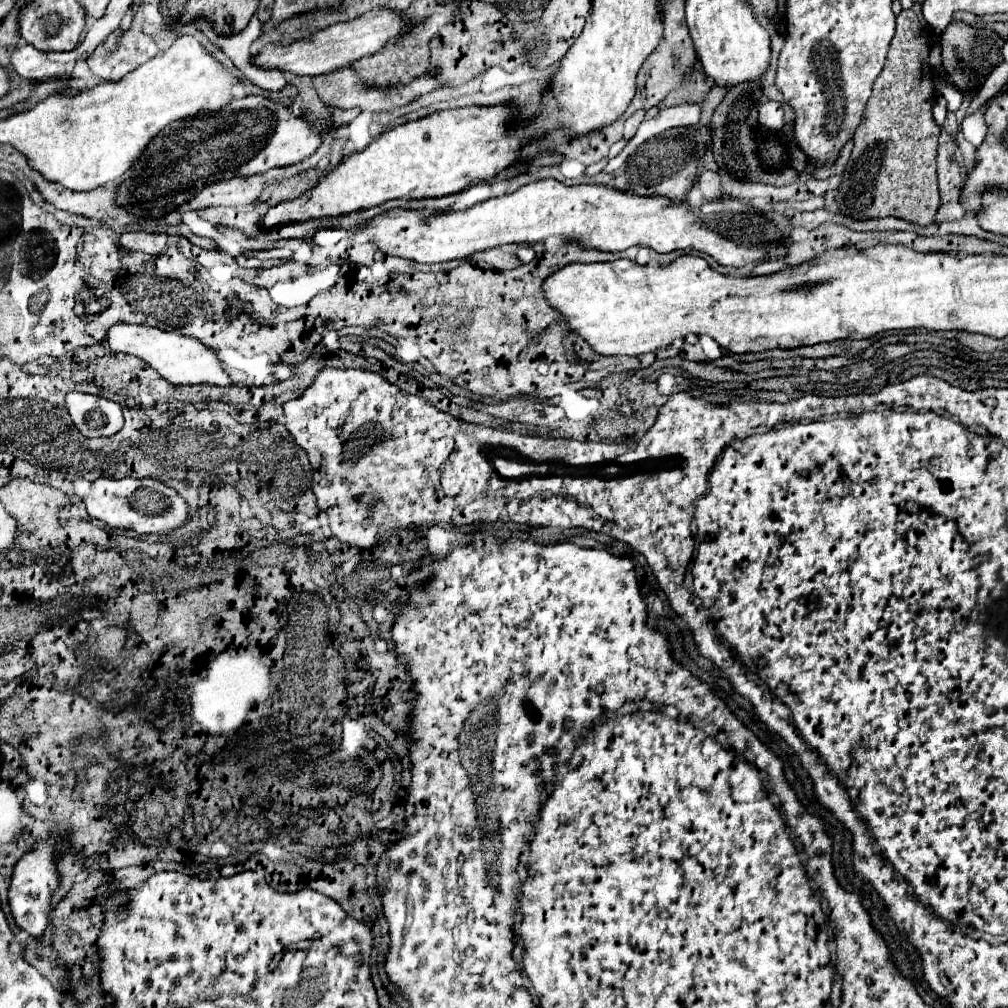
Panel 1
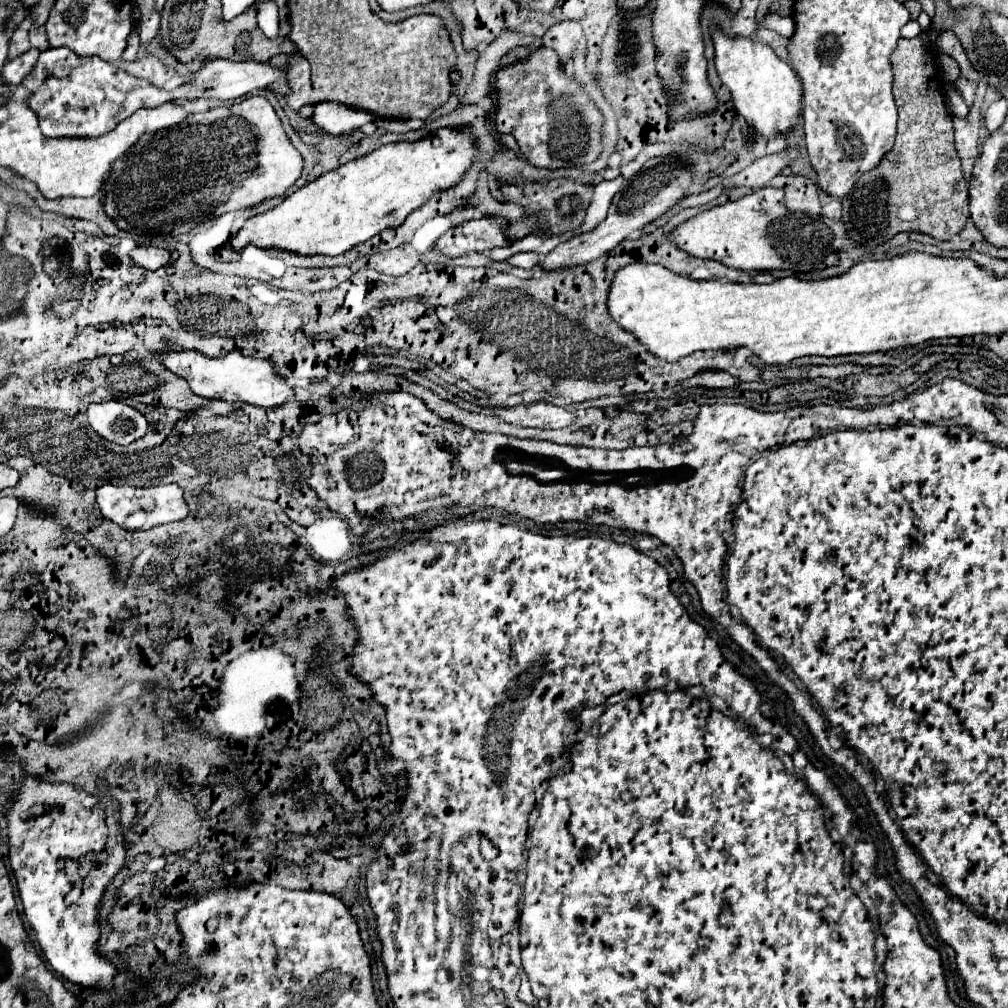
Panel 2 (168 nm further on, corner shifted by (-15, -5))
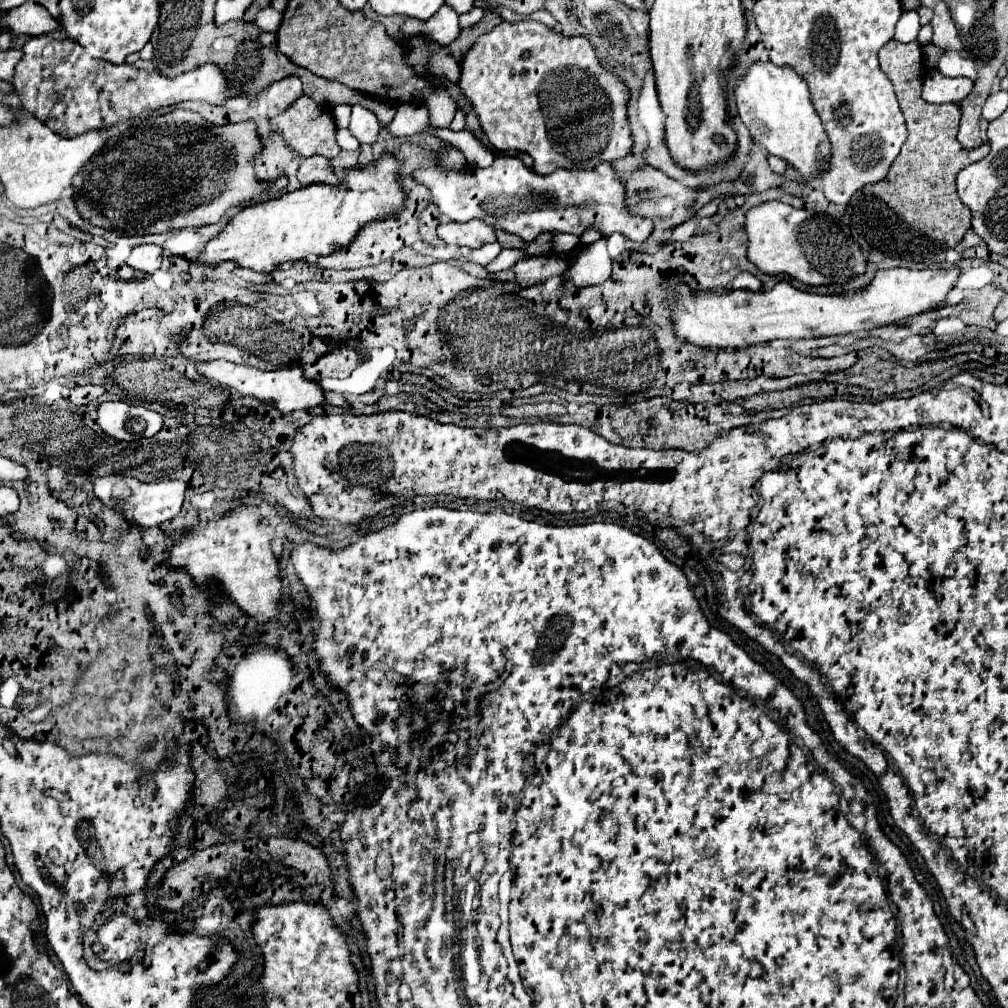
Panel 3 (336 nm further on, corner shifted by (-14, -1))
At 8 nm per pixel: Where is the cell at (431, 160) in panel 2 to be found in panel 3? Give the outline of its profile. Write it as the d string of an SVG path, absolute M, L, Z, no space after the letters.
M383 155L367 167L349 169L339 187L309 185L263 203L247 205L229 219L219 235L209 239L199 253L197 263L217 265L223 261L235 261L239 267L271 273L277 265L287 261L329 255L347 245L367 221L387 217L387 213L397 215L403 209L405 197L397 183L397 173L399 161L393 155Z

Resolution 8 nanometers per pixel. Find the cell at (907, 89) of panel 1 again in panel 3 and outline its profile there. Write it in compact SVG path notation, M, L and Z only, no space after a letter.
M887 41L879 51L879 63L895 87L909 137L885 181L855 193L847 205L843 223L851 229L853 237L867 253L885 253L889 257L901 257L911 263L941 263L945 259L941 257L945 251L939 249L953 249L971 229L971 211L965 203L961 203L957 195L957 173L967 163L983 159L989 153L989 145L967 151L957 141L957 125L961 113L957 105L933 105L923 101L921 83L925 69L921 45L917 41Z

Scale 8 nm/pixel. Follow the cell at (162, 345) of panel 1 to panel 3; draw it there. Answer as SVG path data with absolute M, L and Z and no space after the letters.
M223 359L209 361L205 365L197 365L197 369L209 381L215 381L227 389L233 389L243 397L257 397L257 399L277 407L281 413L291 413L295 409L311 409L311 407L325 403L325 393L323 393L321 385L307 379L303 375L303 369L287 367L287 369L279 369L279 371L261 371L261 369L255 369L249 365L235 365L235 363L223 361Z

